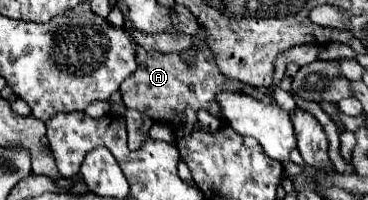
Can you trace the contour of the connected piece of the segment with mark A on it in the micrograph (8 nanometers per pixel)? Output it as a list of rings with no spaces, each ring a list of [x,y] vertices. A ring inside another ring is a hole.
[[[133,41],[133,45],[137,49],[137,71],[133,75],[129,75],[121,85],[123,103],[129,109],[137,109],[137,111],[149,115],[153,121],[169,123],[177,113],[183,113],[185,107],[193,107],[195,111],[207,109],[211,115],[219,117],[221,109],[219,109],[219,105],[215,101],[215,95],[219,91],[243,91],[243,93],[249,93],[249,95],[253,95],[257,99],[263,99],[267,103],[271,103],[271,99],[273,99],[271,95],[257,93],[253,87],[245,87],[243,83],[225,77],[217,69],[215,61],[207,61],[205,59],[201,49],[197,49],[195,65],[187,67],[177,53],[163,55],[163,53],[157,53],[157,51],[145,51],[135,41]]]

